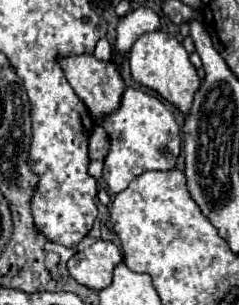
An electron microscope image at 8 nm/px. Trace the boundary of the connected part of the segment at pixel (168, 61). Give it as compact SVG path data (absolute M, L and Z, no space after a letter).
M162 31L144 33L130 51L130 69L132 69L134 81L142 83L148 89L158 91L168 103L172 103L174 107L178 107L178 111L188 115L194 93L200 87L200 77L196 73L196 67L190 63L190 57L184 45L178 43L172 35Z

